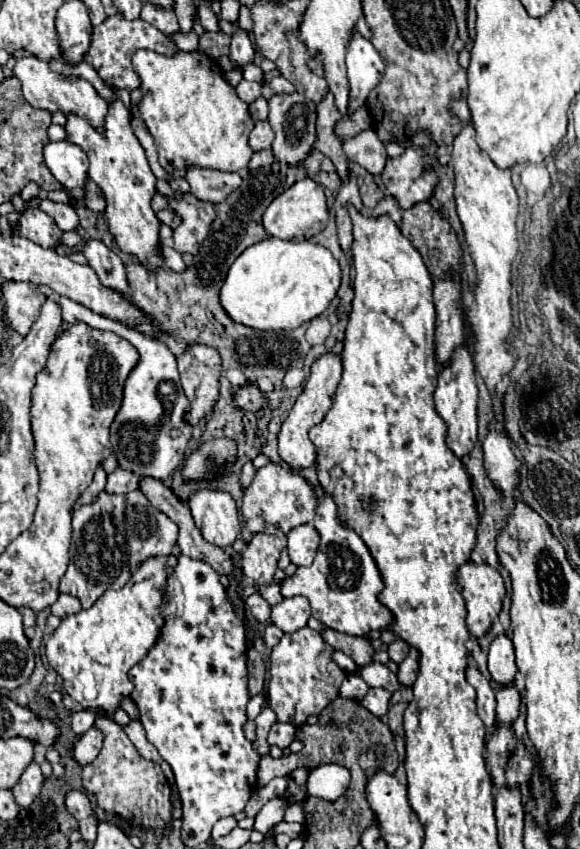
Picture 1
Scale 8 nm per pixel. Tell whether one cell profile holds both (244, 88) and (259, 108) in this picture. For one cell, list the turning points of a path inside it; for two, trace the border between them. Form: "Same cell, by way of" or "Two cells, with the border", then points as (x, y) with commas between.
Two cells, with the border (249, 105), (252, 102), (254, 102), (254, 100), (257, 100), (261, 95)

